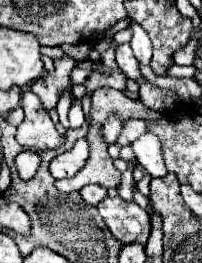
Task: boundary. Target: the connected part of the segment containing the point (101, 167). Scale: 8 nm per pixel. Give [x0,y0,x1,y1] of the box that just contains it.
[56,122,120,193]

